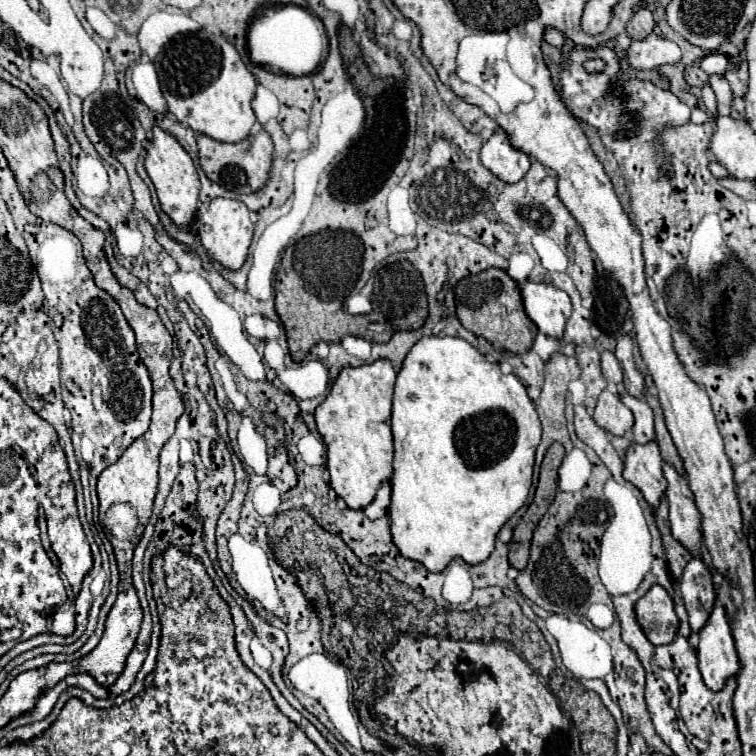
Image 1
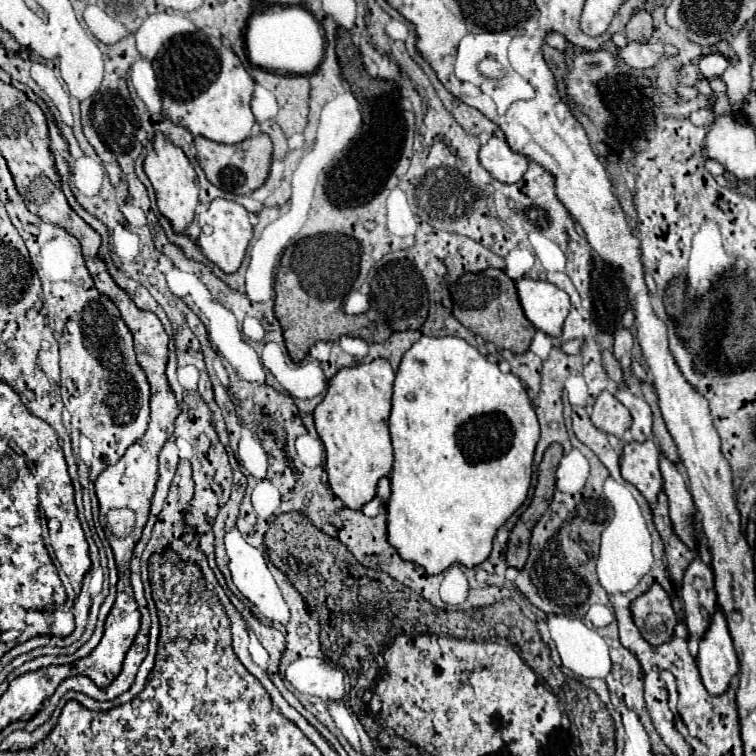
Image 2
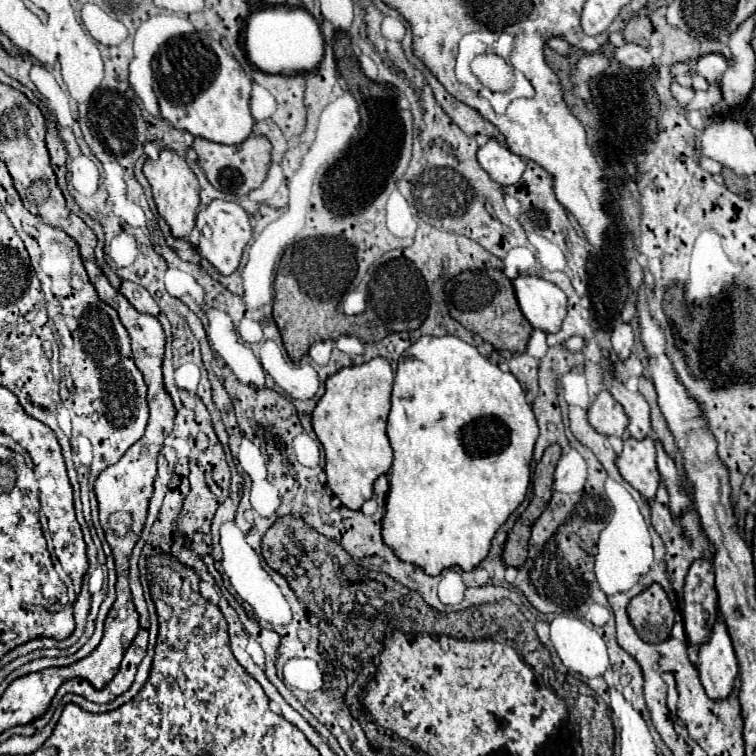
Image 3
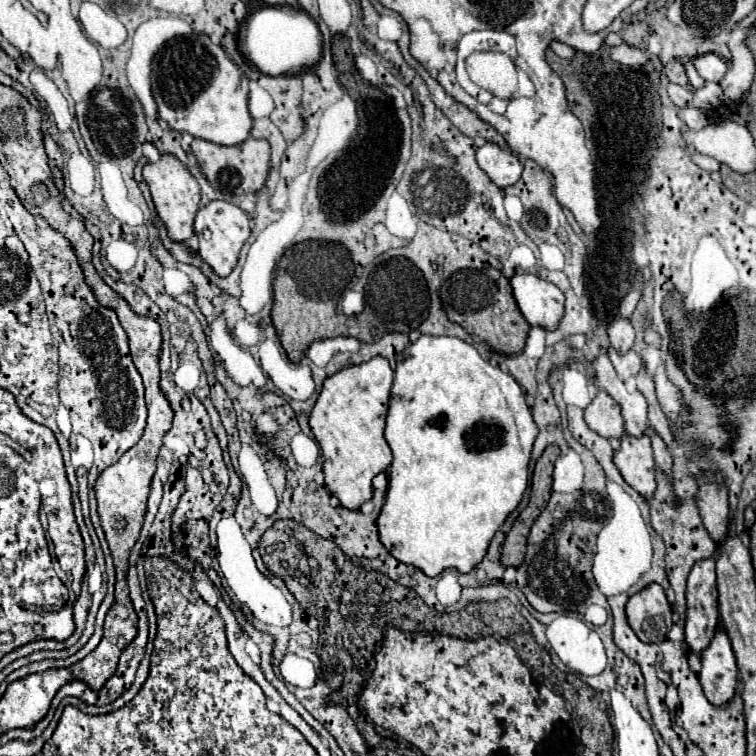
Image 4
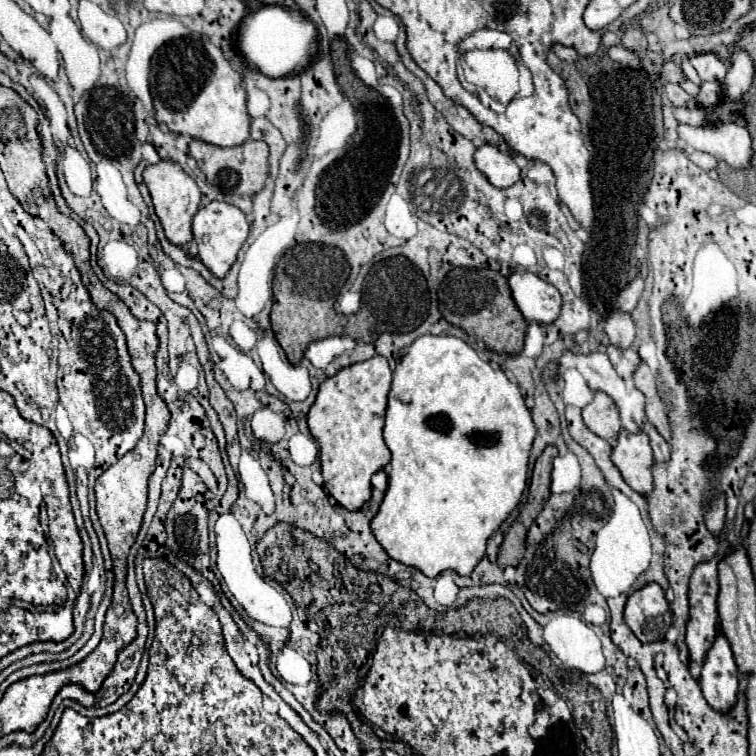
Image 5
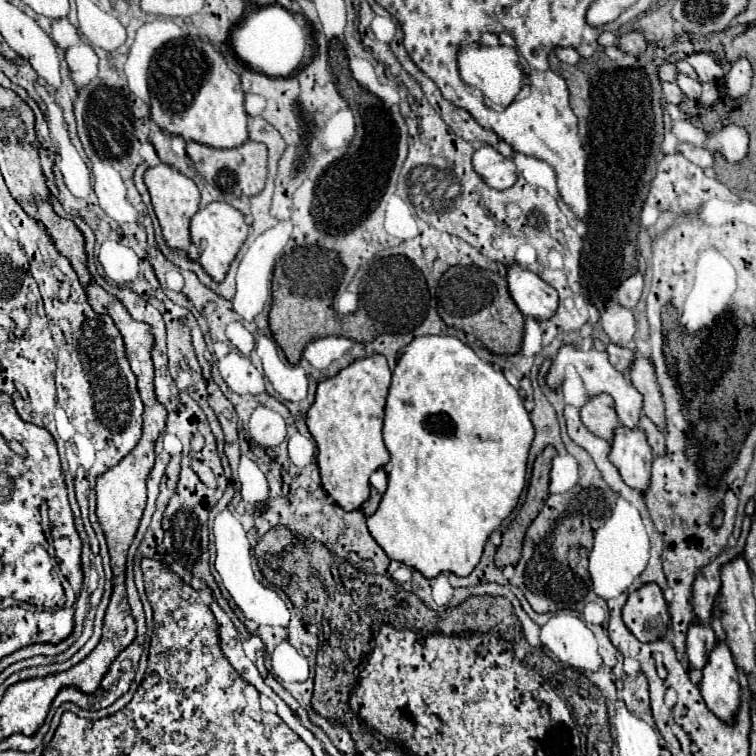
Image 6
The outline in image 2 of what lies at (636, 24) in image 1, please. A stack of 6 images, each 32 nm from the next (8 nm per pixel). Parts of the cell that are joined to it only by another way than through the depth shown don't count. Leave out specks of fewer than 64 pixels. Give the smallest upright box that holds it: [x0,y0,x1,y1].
[626,10,652,42]

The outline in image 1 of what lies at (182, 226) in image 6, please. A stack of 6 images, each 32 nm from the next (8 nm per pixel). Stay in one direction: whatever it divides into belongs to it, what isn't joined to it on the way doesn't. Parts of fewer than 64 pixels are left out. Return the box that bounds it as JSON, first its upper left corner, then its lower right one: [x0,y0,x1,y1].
[146,126,200,226]

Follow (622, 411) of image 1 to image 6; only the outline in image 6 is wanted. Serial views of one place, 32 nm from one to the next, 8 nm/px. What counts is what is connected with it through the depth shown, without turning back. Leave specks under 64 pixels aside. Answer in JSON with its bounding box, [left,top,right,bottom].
[580,394,620,442]

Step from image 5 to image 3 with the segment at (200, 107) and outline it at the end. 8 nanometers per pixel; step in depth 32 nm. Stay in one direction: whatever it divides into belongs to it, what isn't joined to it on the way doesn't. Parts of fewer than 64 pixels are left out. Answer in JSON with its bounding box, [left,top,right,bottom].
[152,32,254,144]

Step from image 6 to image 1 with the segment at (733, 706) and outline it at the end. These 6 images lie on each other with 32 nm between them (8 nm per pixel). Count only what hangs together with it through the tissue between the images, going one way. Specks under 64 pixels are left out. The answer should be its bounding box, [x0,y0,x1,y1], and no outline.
[698,602,740,690]

